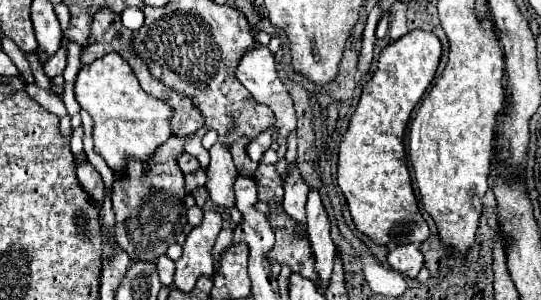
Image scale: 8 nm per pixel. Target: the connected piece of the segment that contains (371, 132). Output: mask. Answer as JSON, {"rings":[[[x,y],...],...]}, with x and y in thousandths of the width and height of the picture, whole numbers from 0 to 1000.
{"rings":[[[767,97],[719,143],[701,190],[697,237],[671,283],[671,310],[645,430],[627,490],[623,610],[641,663],[656,757],[697,817],[782,810],[793,797],[793,757],[782,730],[752,570],[745,450],[763,357],[782,323],[804,257],[815,190],[808,117]]]}

